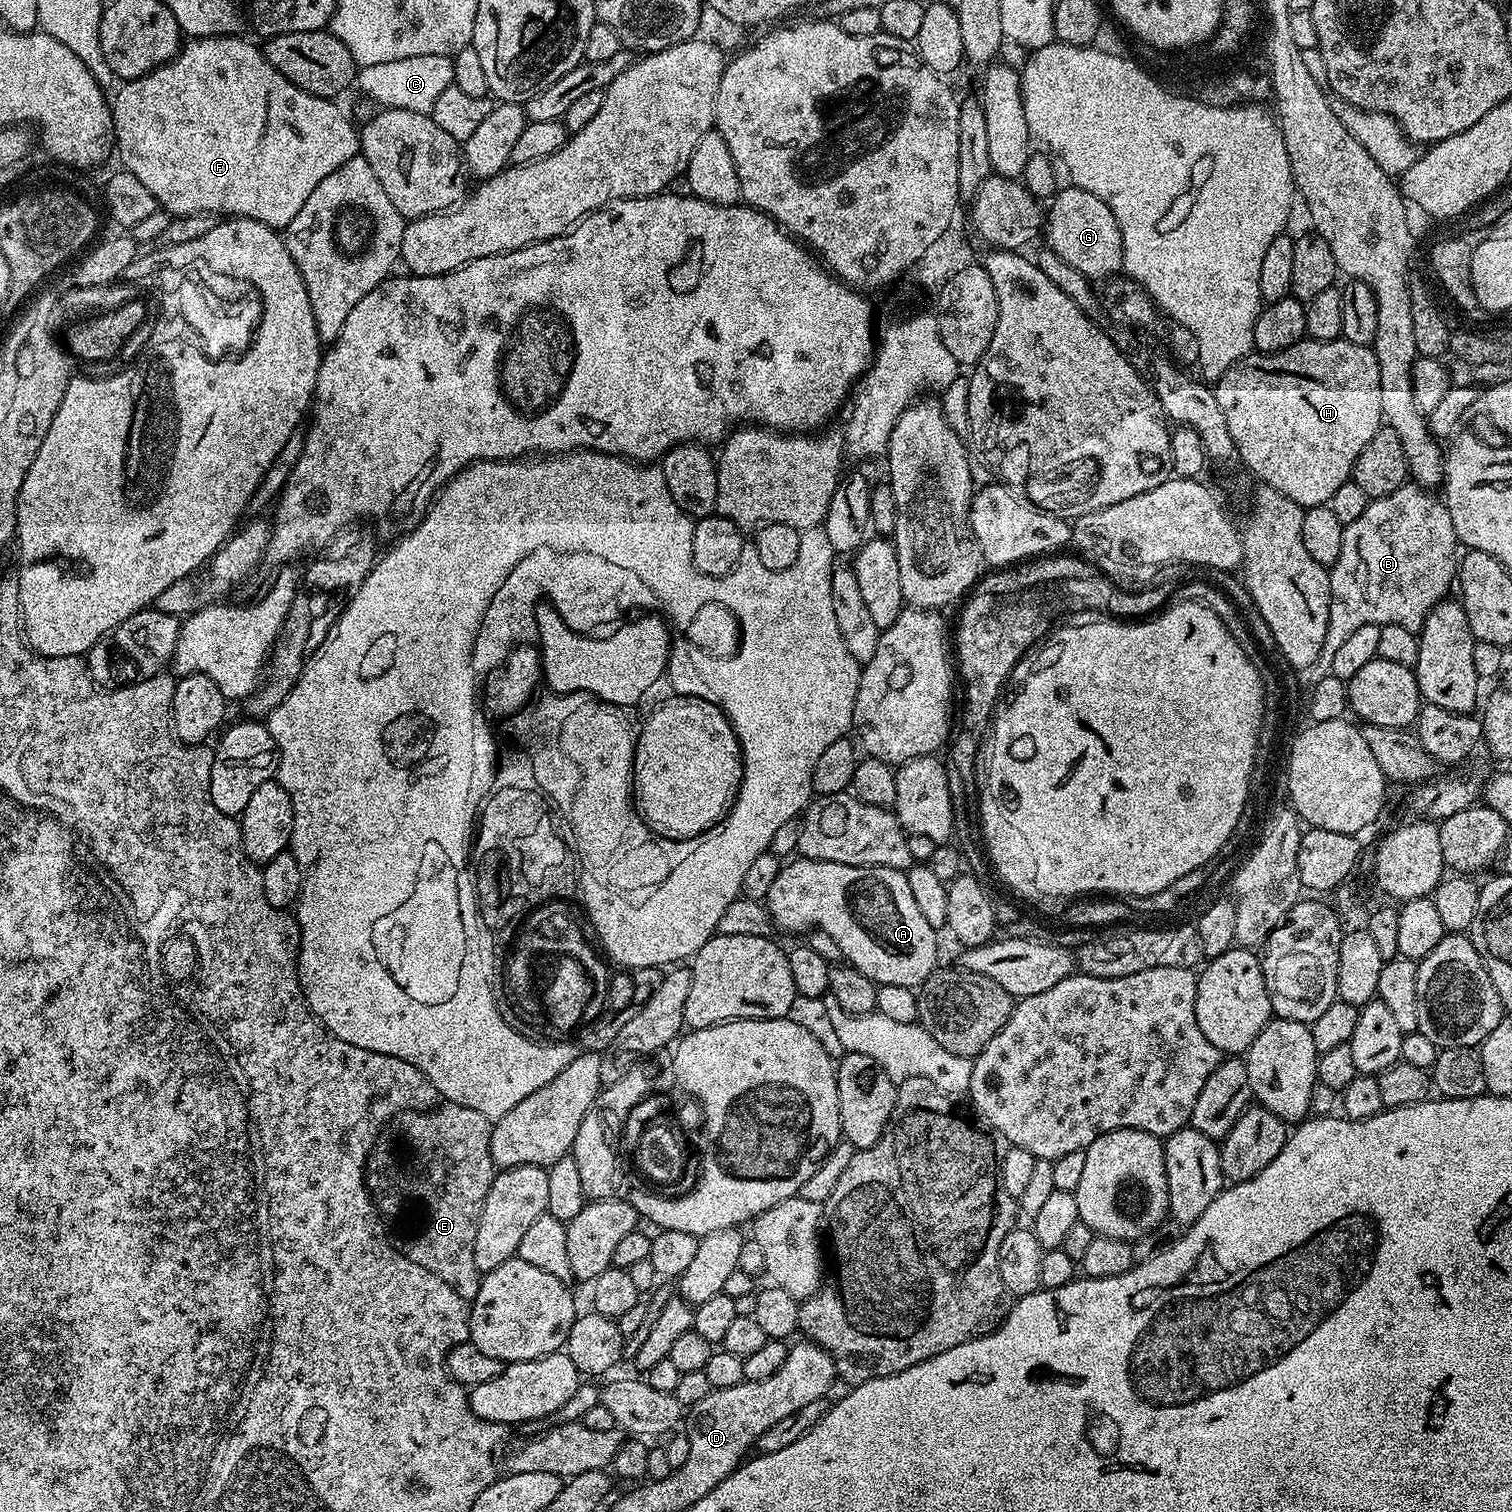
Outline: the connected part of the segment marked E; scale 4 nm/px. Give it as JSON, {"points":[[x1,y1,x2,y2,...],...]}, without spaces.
{"points":[[447,1102,423,1112,402,1112,399,1116,392,1117,384,1125,380,1135,376,1138,376,1145,373,1146,368,1154,366,1165,366,1183,369,1193,381,1217,385,1221,392,1220,393,1229,391,1228,391,1231,394,1233,394,1240,400,1249,400,1253,408,1258,410,1262,416,1262,418,1266,422,1266,422,1270,430,1270,430,1274,438,1274,438,1278,442,1278,442,1282,446,1282,463,1300,469,1302,478,1294,478,1286,482,1279,482,1273,480,1273,478,1266,474,1262,474,1234,478,1230,478,1218,482,1214,486,1194,490,1194,490,1186,494,1182,498,1171,496,1163,492,1160,492,1155,490,1154,492,1126,493,1121,487,1120,482,1114,478,1114,478,1110,470,1110,466,1106,458,1106]]}

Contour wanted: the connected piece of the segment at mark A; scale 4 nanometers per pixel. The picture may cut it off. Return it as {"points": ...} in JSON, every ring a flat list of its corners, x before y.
{"points":[[803,858,788,863,774,878,766,901,773,925,779,931,781,928,784,932,807,934,819,930,830,934,842,949,845,961,877,986,906,986,916,990,927,976,937,971,938,932,918,911,904,872]]}

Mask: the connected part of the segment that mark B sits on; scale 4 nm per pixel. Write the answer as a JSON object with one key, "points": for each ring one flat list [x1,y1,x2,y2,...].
{"points":[[1405,482,1398,488,1392,489,1390,494,1378,496,1369,499,1366,510,1362,510,1362,514,1355,522,1344,525,1344,533,1342,534,1342,554,1338,554,1335,564,1330,568,1330,618,1326,626,1326,642,1322,642,1322,654,1318,654,1318,658,1308,668,1299,669,1298,676,1305,686,1311,686,1322,682,1322,678,1332,675,1332,663,1334,662,1334,653,1342,647,1342,642,1346,642,1346,638,1350,638,1350,634,1354,634,1354,630,1358,630,1358,626,1366,626,1367,624,1393,624,1394,626,1406,626,1406,630,1419,633,1420,627,1426,622,1426,618,1430,614,1430,610,1434,610,1434,606,1438,606,1449,595,1448,592,1453,591,1454,585,1458,580,1458,541,1454,534,1454,522,1450,522,1450,514,1448,507,1444,504,1443,499,1439,495,1433,494,1429,489,1420,487,1415,482]]}

